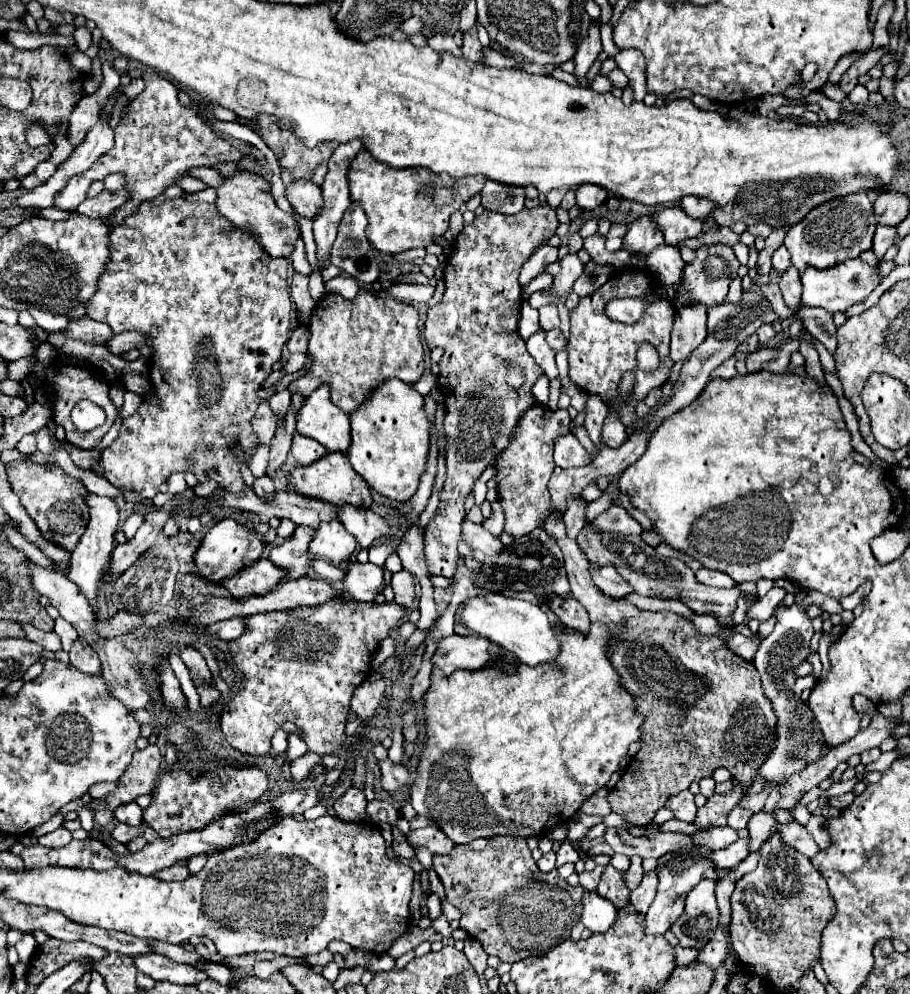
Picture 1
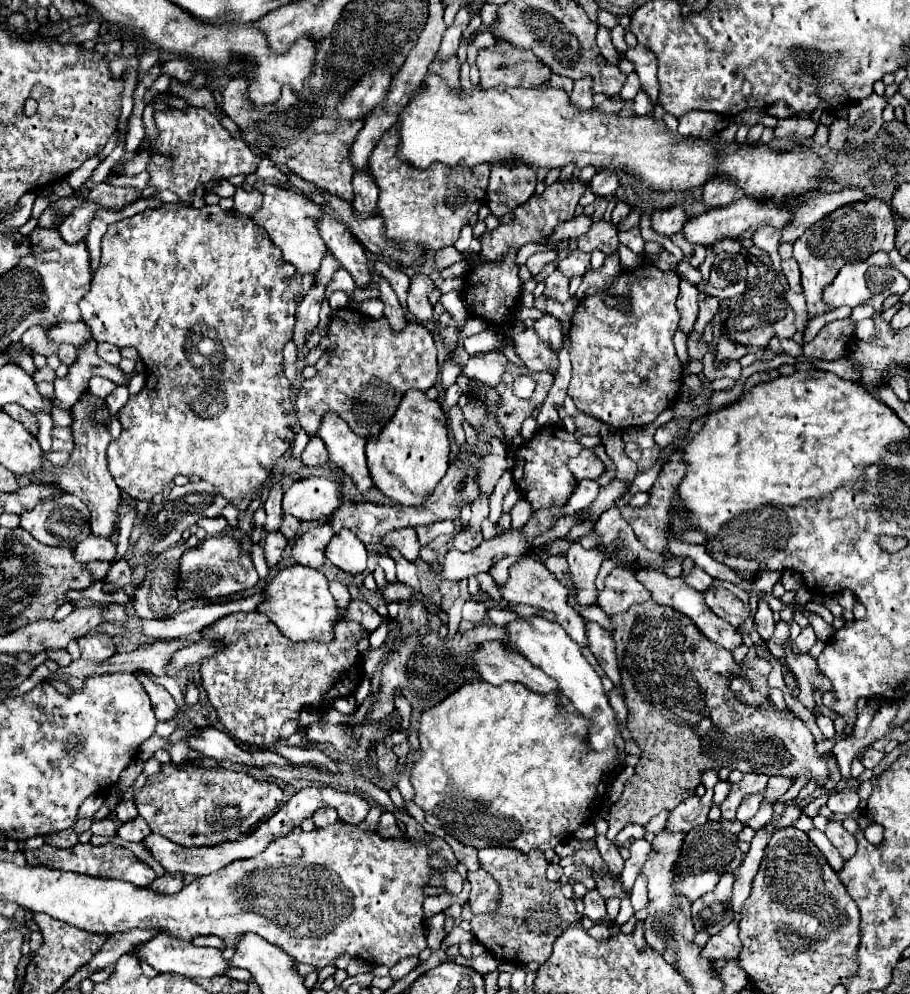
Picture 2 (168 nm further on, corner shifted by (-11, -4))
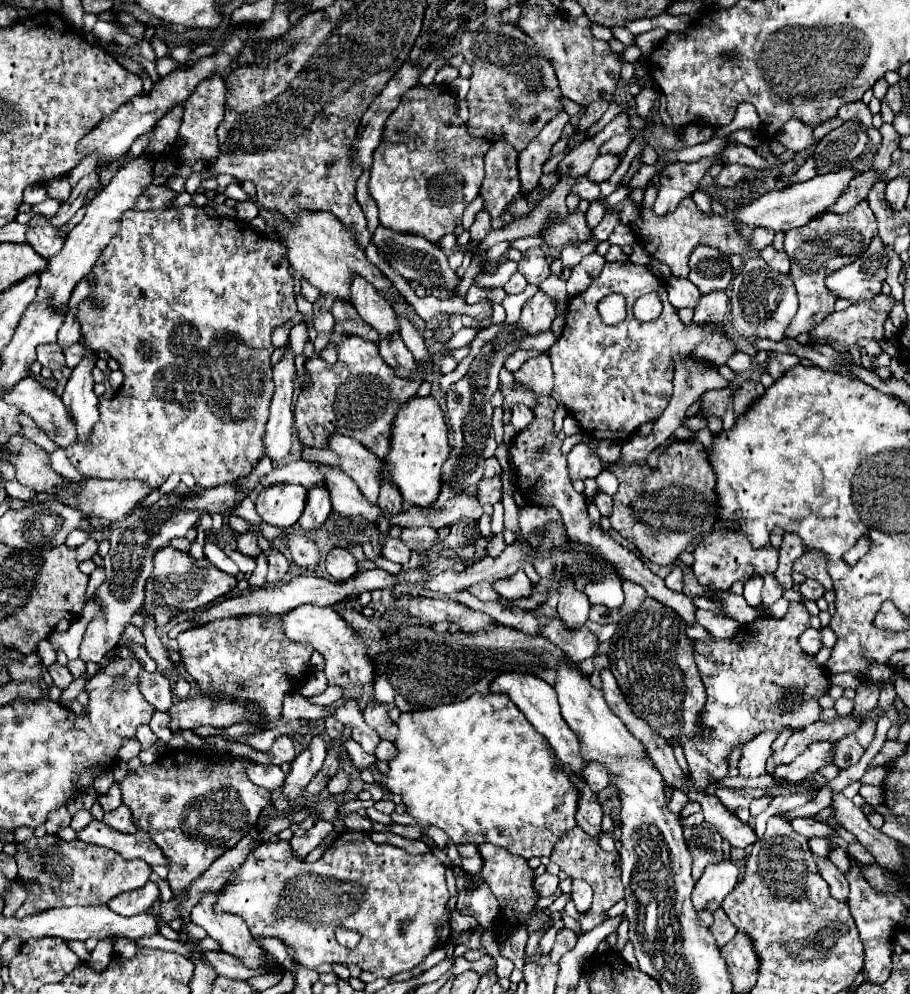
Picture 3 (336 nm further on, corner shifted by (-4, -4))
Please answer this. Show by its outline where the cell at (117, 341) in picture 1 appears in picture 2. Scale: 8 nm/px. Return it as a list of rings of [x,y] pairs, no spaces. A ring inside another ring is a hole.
[[[98,344],[96,354],[98,354],[104,362],[108,362],[108,364],[118,364],[118,362],[122,360],[120,350],[118,350],[118,348],[112,348],[112,344]]]

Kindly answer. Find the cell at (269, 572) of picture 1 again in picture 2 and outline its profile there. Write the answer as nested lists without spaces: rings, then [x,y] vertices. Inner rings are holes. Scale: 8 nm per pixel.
[[[290,566],[280,570],[272,584],[266,586],[268,600],[260,604],[258,612],[266,614],[290,642],[330,642],[334,636],[334,624],[338,620],[336,602],[328,590],[328,580],[320,570],[308,566]]]

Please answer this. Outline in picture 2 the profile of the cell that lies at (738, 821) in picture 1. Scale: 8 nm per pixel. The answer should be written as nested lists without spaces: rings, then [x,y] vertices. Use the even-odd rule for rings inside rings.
[[[764,792],[744,796],[742,804],[740,804],[740,806],[738,806],[738,810],[736,810],[736,818],[738,818],[740,822],[746,822],[746,820],[754,818],[754,814],[758,812],[758,808],[760,808],[760,802],[762,802],[762,800],[764,800]]]

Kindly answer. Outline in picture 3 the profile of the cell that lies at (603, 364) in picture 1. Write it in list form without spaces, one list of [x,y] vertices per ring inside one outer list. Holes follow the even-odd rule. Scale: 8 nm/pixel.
[[[633,262],[605,264],[601,276],[585,292],[569,298],[565,320],[563,336],[549,348],[555,372],[553,390],[581,428],[589,430],[589,436],[607,436],[597,440],[625,442],[641,424],[661,416],[673,392],[671,356],[675,352],[693,352],[699,344],[705,364],[725,364],[735,352],[731,336],[723,336],[721,328],[709,324],[685,326],[667,300],[665,282],[647,266],[637,266]],[[611,292],[625,294],[629,306],[627,318],[617,326],[605,326],[597,314],[597,302]],[[647,292],[659,292],[663,312],[657,320],[639,322],[633,316],[633,304]]]

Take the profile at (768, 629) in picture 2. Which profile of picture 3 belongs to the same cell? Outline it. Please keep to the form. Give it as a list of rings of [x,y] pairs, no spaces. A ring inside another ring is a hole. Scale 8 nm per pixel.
[[[755,576],[749,582],[745,582],[743,598],[747,600],[747,604],[751,604],[755,608],[761,606],[761,586],[763,586],[763,578],[761,576]]]

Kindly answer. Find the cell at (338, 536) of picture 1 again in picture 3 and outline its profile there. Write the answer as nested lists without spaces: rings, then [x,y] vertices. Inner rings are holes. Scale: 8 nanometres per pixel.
[[[335,546],[325,558],[325,568],[335,582],[345,582],[357,572],[357,560],[345,546]]]

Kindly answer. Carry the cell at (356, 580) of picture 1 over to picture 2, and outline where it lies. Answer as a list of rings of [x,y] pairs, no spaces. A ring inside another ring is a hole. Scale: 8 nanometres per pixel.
[[[388,582],[384,590],[384,600],[388,602],[408,602],[414,598],[414,590],[402,582]]]

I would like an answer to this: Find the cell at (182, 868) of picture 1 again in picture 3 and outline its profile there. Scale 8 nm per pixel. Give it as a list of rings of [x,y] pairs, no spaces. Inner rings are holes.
[[[147,882],[143,888],[137,888],[133,892],[123,892],[121,896],[115,896],[109,902],[109,908],[121,916],[137,916],[141,912],[145,912],[147,908],[151,908],[151,904],[155,900],[161,898],[159,886],[157,882]]]

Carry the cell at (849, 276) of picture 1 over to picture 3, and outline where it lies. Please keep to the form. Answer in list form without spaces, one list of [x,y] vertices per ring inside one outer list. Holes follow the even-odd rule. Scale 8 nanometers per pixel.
[[[879,236],[871,242],[871,246],[853,262],[847,264],[825,278],[827,288],[839,296],[847,298],[853,304],[863,300],[873,300],[881,294],[881,286],[887,280],[887,258],[883,250],[883,242]]]

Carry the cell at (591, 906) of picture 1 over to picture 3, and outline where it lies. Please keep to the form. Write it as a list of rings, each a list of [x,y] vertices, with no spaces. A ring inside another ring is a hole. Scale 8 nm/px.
[[[573,880],[573,890],[571,890],[571,898],[577,906],[579,912],[589,912],[591,908],[591,898],[593,898],[593,892],[591,892],[591,886],[583,880]]]

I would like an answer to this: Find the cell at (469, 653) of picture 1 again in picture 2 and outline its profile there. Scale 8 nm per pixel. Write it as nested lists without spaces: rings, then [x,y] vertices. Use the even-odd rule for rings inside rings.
[[[484,644],[484,648],[472,656],[472,662],[480,668],[480,676],[494,686],[518,682],[538,694],[560,692],[556,680],[546,676],[522,654],[508,652],[508,648],[500,648],[500,644]]]

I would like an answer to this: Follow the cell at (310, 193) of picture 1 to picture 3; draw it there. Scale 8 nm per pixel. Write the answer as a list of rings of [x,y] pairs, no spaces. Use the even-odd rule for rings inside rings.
[[[353,276],[351,304],[367,324],[377,328],[381,336],[391,334],[399,328],[393,308],[385,302],[381,292],[377,292],[367,280],[361,280],[361,276]]]

